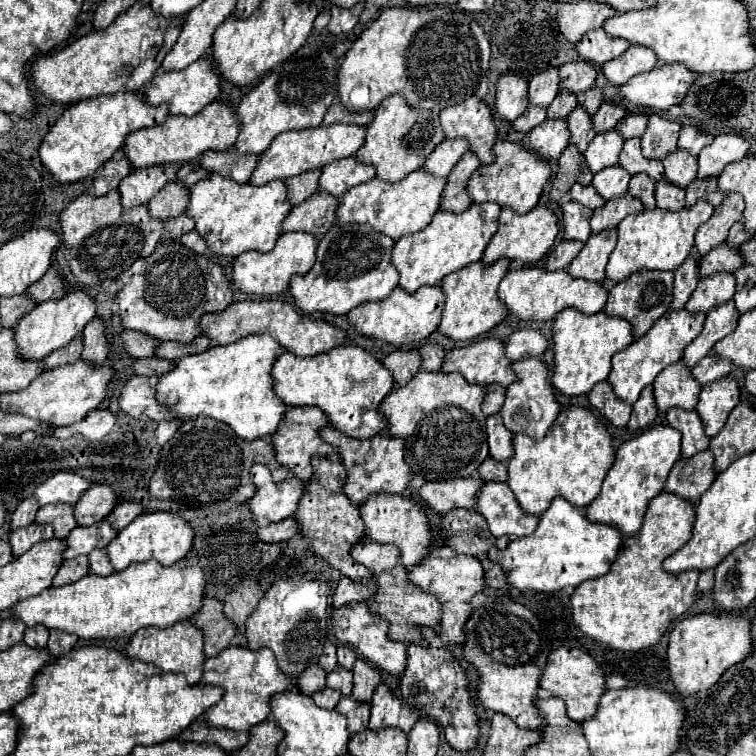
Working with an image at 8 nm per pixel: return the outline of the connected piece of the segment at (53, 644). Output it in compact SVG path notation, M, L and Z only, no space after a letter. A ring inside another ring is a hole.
M50 629L48 651L50 651L54 657L60 657L60 655L72 651L72 647L76 645L76 641L78 641L76 635L70 635L70 633L64 633L64 631L58 631L58 629Z

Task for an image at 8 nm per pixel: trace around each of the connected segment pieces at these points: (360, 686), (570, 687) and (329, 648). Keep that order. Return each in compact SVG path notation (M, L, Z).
M362 657L356 659L352 671L354 671L354 691L352 691L352 695L358 701L368 703L372 699L372 693L374 693L376 685L380 683L380 673L376 671L376 667L366 663Z
M560 647L550 653L540 687L554 693L560 699L564 699L568 717L578 723L584 723L586 719L596 715L598 701L606 693L606 679L604 679L602 667L586 651L576 649L576 647Z
M326 643L324 655L320 657L320 663L322 663L322 669L326 669L328 673L336 667L336 645L334 643Z

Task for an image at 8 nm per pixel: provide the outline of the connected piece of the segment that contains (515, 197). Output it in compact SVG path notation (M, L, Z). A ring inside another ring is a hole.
M498 141L494 145L494 153L496 153L494 163L480 165L474 171L474 177L470 179L468 185L468 193L476 203L494 201L502 207L512 207L516 213L528 213L538 205L540 195L552 177L550 163L538 157L534 151L526 149L524 145L512 141Z

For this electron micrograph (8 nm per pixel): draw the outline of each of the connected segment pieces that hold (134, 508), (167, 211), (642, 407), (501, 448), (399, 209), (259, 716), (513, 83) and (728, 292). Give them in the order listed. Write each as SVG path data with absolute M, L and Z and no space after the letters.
M138 501L120 503L120 505L116 505L114 513L110 513L110 517L106 517L106 519L110 521L110 525L114 525L120 531L126 525L130 525L130 521L134 521L138 515L142 515L142 511L144 511L144 507Z
M170 181L158 195L154 195L148 203L150 217L168 221L172 217L178 217L186 211L186 205L190 201L190 191L182 181Z
M646 387L642 391L640 399L632 405L632 417L630 417L628 429L638 431L638 429L650 425L656 417L658 417L658 407L656 407L656 399L654 399L654 389Z
M500 415L488 417L486 433L488 433L490 457L496 459L496 461L502 461L502 463L506 463L508 459L512 459L512 455L514 455L514 445L512 445L514 433L510 433L510 431L504 427Z
M416 169L408 177L400 181L382 181L382 179L372 179L368 183L356 185L354 189L348 189L338 207L338 223L368 223L376 231L386 233L388 237L404 237L410 233L416 233L430 225L432 217L440 209L440 199L444 193L448 179L444 177L434 177L426 173L424 169Z
M230 647L224 649L218 657L206 659L204 663L204 685L218 685L224 687L224 697L218 705L210 707L204 717L210 721L210 725L222 725L222 729L238 729L248 731L254 725L266 721L270 717L270 699L278 693L290 691L296 677L284 675L278 669L276 657L270 653L270 649L252 651L248 647Z
M506 75L500 77L496 83L496 113L506 119L514 121L524 113L528 107L528 79L520 75Z
M714 273L702 277L690 301L686 303L686 309L708 313L716 305L730 301L734 297L734 291L736 291L736 279L730 273Z

